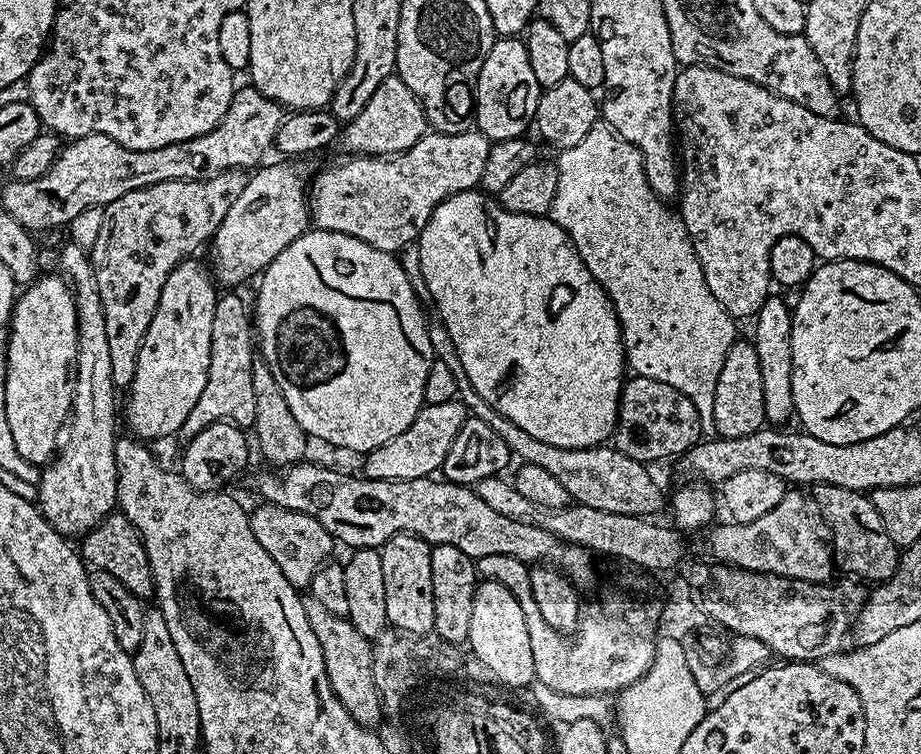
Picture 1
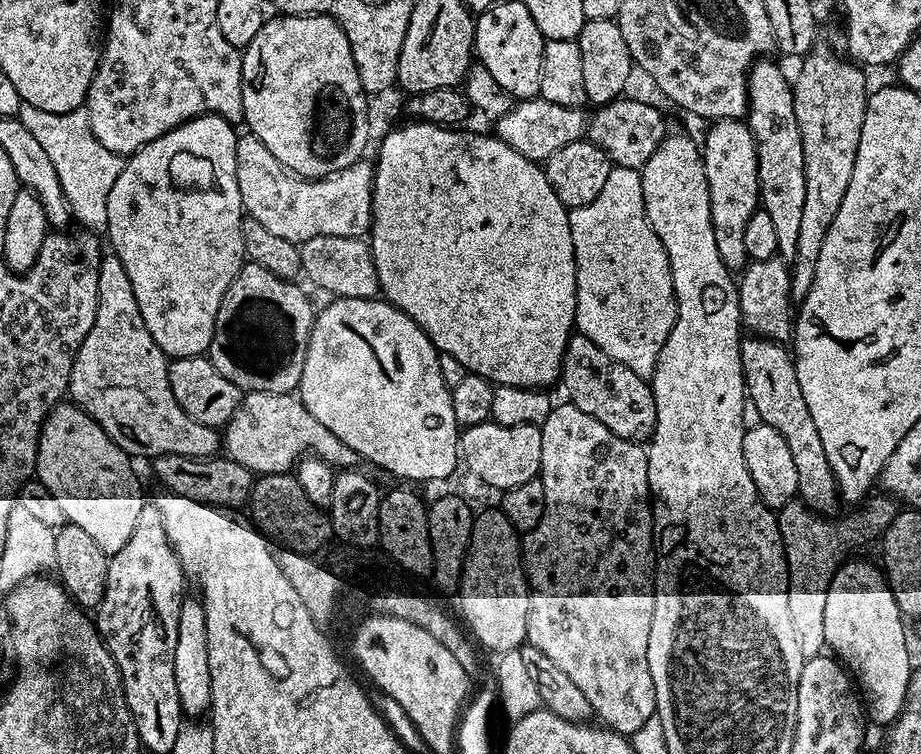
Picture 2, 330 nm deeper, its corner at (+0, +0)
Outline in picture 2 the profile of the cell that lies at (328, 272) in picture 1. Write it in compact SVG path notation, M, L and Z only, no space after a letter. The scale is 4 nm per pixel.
M341 296L329 299L327 302L329 304L321 312L319 309L315 313L312 329L310 330L310 342L306 346L306 362L302 366L302 378L300 379L298 395L301 402L306 406L306 410L310 410L310 414L314 414L314 418L318 418L318 422L322 422L322 426L326 426L326 430L330 430L330 434L342 438L342 442L346 442L346 446L350 446L350 450L354 450L357 457L364 459L365 456L370 463L377 464L380 468L385 468L392 475L402 476L406 479L403 481L446 479L455 470L456 464L458 468L461 429L454 418L452 389L448 388L443 381L442 373L439 369L440 353L432 345L431 338L402 309L396 308L383 298L367 300L366 298L346 298Z

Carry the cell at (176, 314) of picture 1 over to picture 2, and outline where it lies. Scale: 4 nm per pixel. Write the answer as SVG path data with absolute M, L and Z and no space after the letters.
M199 116L188 120L182 126L154 138L146 146L131 153L124 161L122 174L118 174L118 182L114 182L114 190L110 190L110 198L106 202L108 215L108 230L106 239L112 243L111 251L126 266L126 278L130 278L130 286L134 286L134 298L138 298L138 310L142 314L142 322L146 322L146 330L158 342L158 346L169 358L177 356L202 356L212 345L212 335L216 329L218 310L222 306L222 298L226 290L234 282L234 278L244 267L244 239L240 233L240 222L246 213L244 203L238 194L238 178L236 177L236 142L237 129L220 116Z

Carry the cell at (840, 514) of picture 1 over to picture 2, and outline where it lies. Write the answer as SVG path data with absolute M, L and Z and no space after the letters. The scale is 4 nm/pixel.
M748 334L740 341L740 357L744 363L744 387L747 399L754 402L758 409L760 422L766 426L774 426L786 438L786 447L794 457L794 466L798 466L798 496L808 509L819 514L832 512L842 504L840 487L836 485L834 470L826 458L826 450L822 447L822 438L818 435L818 426L814 426L814 417L810 414L810 406L806 406L806 397L802 394L802 386L798 386L796 362L791 351L788 352L779 340L770 340L767 336Z

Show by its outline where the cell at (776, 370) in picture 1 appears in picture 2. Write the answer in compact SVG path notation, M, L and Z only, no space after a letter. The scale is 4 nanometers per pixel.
M761 58L752 65L752 69L748 71L748 114L746 117L748 129L752 131L752 137L756 143L756 157L758 158L758 172L760 174L760 203L762 210L766 214L770 214L774 225L776 237L778 237L777 253L781 260L785 262L795 261L796 251L798 250L798 233L800 223L802 223L802 206L806 206L806 170L804 169L804 155L802 154L802 130L798 130L798 118L794 118L794 94L789 77L784 77L784 72L778 65L772 61L772 58Z

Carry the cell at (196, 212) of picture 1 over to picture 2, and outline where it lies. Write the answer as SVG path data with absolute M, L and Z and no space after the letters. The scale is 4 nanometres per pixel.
M114 254L105 255L98 270L98 310L94 326L90 326L90 334L86 334L70 370L67 395L71 403L90 414L90 418L94 418L94 422L98 422L124 452L131 453L132 448L141 448L144 452L161 456L182 454L204 458L217 455L222 448L221 433L210 426L202 426L202 422L194 422L194 418L178 406L178 398L174 398L174 390L170 390L169 363L169 357L164 355L158 342L154 342L150 330L146 330L146 322L142 322L138 298L134 298L134 286L130 286L130 278L126 278L126 266L122 266Z

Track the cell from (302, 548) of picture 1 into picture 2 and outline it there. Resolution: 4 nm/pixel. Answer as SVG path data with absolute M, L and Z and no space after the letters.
M182 454L157 455L152 464L156 476L167 491L175 496L185 496L199 504L214 504L217 508L240 510L249 503L254 487L254 473L238 462L229 460L227 455L217 454L204 458L190 458Z

